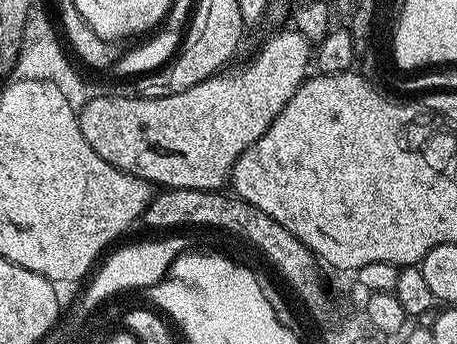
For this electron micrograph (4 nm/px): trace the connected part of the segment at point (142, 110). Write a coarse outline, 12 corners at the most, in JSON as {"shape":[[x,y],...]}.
{"shape":[[276,32],[162,98],[93,95],[82,134],[153,186],[229,183],[309,75]]}

